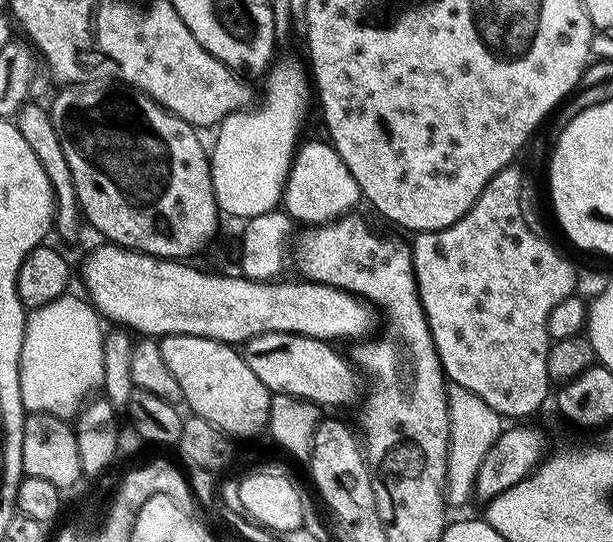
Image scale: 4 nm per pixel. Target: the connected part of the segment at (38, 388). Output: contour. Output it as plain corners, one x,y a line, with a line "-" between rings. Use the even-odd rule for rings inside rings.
68,295
45,308
32,310
28,316
19,368
21,399
28,414
48,413
74,420
96,396
95,390
103,387
105,328
98,310
88,300
81,299

